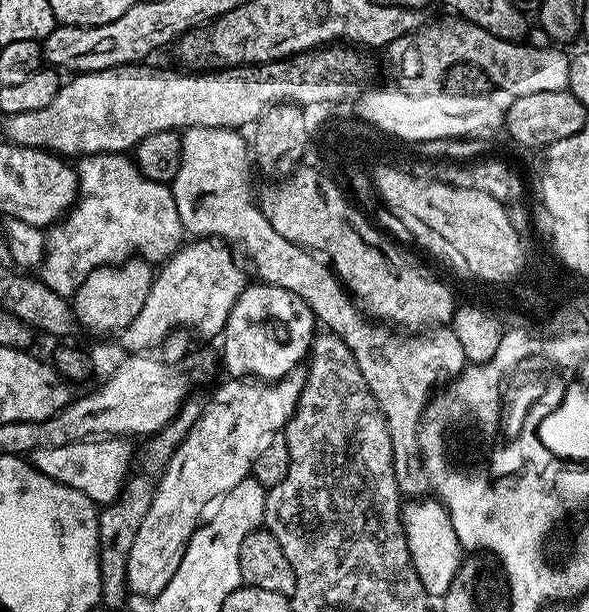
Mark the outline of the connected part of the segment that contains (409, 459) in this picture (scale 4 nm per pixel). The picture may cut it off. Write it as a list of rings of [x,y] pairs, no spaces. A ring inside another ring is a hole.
[[[232,127],[184,128],[179,173],[175,173],[171,184],[175,209],[179,209],[179,221],[190,236],[215,239],[236,249],[242,256],[245,254],[253,262],[260,282],[291,289],[303,297],[313,310],[314,320],[318,324],[326,323],[329,326],[326,328],[344,341],[387,421],[397,487],[402,496],[424,496],[430,486],[417,448],[417,430],[423,409],[435,388],[452,381],[466,367],[467,360],[463,345],[459,345],[459,337],[455,337],[449,325],[437,325],[424,333],[406,337],[366,318],[324,258],[287,241],[287,237],[279,237],[279,233],[271,229],[271,221],[267,221],[255,202],[255,191],[253,195],[249,188],[251,147],[246,136],[244,139],[241,135],[244,134]]]

